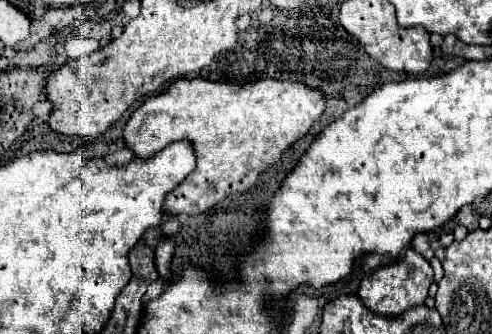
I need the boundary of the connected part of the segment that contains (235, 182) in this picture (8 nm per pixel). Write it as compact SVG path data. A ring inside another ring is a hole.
M184 78L148 98L132 114L124 128L124 140L138 158L150 158L176 140L192 142L198 166L168 194L166 214L196 216L210 210L226 196L256 186L260 176L282 158L284 150L308 134L312 122L316 122L324 110L324 92L304 82L264 78L246 84L230 84Z

